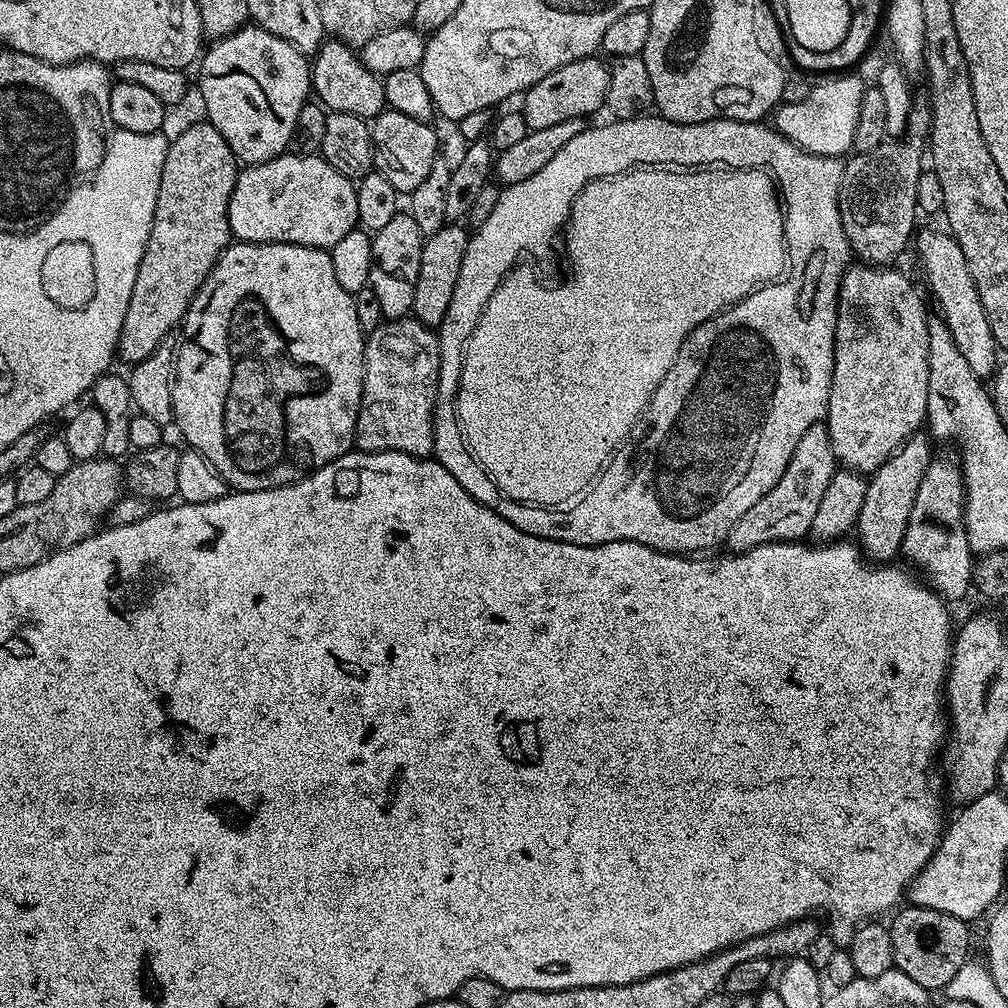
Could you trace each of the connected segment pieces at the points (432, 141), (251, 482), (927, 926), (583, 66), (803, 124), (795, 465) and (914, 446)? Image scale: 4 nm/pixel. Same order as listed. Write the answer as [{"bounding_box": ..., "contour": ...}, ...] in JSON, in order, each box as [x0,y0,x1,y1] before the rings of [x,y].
[{"bounding_box":[371,110,438,194],"contour":[[[385,110],[371,121],[374,168],[383,174],[401,194],[410,194],[430,174],[430,166],[438,158],[436,132],[431,123],[410,118],[410,114]]]},{"bounding_box":[172,242,366,492],"contour":[[[243,242],[229,243],[223,254],[218,258],[218,262],[210,270],[210,274],[202,282],[202,286],[196,292],[196,297],[192,300],[192,305],[188,307],[182,321],[184,337],[179,337],[176,349],[176,374],[172,381],[172,418],[175,427],[180,427],[180,432],[184,435],[184,440],[189,449],[193,452],[201,452],[210,462],[210,466],[215,472],[228,483],[229,489],[238,492],[257,492],[267,488],[283,488],[285,484],[295,484],[309,472],[317,472],[322,466],[334,462],[339,456],[345,456],[347,452],[353,451],[356,439],[356,423],[360,413],[360,403],[362,402],[362,390],[364,389],[364,342],[366,333],[358,326],[358,313],[354,310],[352,301],[353,293],[342,290],[338,278],[334,275],[334,262],[331,251],[322,248],[311,248],[310,246],[298,246],[297,244],[245,244]]]},{"bounding_box":[890,907,970,990],"contour":[[[901,907],[891,917],[893,920],[890,920],[894,942],[894,968],[907,977],[914,978],[915,982],[924,988],[942,990],[970,958],[969,925],[965,921],[954,918],[954,914],[942,914],[942,910],[907,907]]]},{"bounding_box":[522,55,611,130],"contour":[[[590,55],[578,62],[570,62],[570,66],[558,66],[558,70],[546,74],[542,82],[530,86],[523,93],[522,111],[526,126],[530,130],[543,130],[545,126],[555,126],[569,118],[591,118],[596,111],[605,107],[608,87],[611,84],[609,65],[596,59],[595,55]]]},{"bounding_box":[774,74,866,157],"contour":[[[836,74],[831,78],[821,79],[824,80],[821,84],[819,82],[813,83],[810,94],[806,94],[806,98],[802,98],[802,102],[781,103],[774,112],[776,131],[810,154],[847,157],[852,152],[854,126],[858,126],[858,110],[862,106],[862,94],[866,87],[865,81],[862,82],[858,77],[848,75],[852,74]]]},{"bounding_box":[726,422,838,554],"contour":[[[821,422],[810,426],[806,434],[794,446],[794,454],[778,482],[738,518],[738,522],[728,531],[726,537],[727,551],[735,554],[754,550],[754,546],[773,544],[779,540],[800,542],[811,533],[814,513],[826,494],[826,486],[830,486],[830,478],[838,470],[838,461],[834,454],[834,446],[830,442],[827,423]]]},{"bounding_box":[854,435,934,562],"contour":[[[927,435],[909,436],[889,460],[882,462],[882,466],[878,466],[878,470],[867,477],[866,498],[862,501],[854,532],[860,535],[859,547],[869,561],[892,562],[897,559],[895,556],[901,555],[918,486],[922,486],[922,478],[926,478],[926,470],[934,458],[932,447],[933,441]]]}]

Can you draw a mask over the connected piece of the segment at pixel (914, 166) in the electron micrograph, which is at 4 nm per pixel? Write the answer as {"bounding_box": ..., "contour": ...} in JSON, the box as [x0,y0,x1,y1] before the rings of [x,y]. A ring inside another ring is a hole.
{"bounding_box":[838,103,931,266],"contour":[[[913,103],[908,129],[902,138],[885,139],[874,150],[855,153],[845,163],[838,190],[838,210],[848,247],[857,261],[873,266],[892,266],[907,248],[909,251],[918,228],[916,199],[922,171],[920,163],[923,160],[925,163],[925,148],[931,131],[931,107],[927,103]]]}

